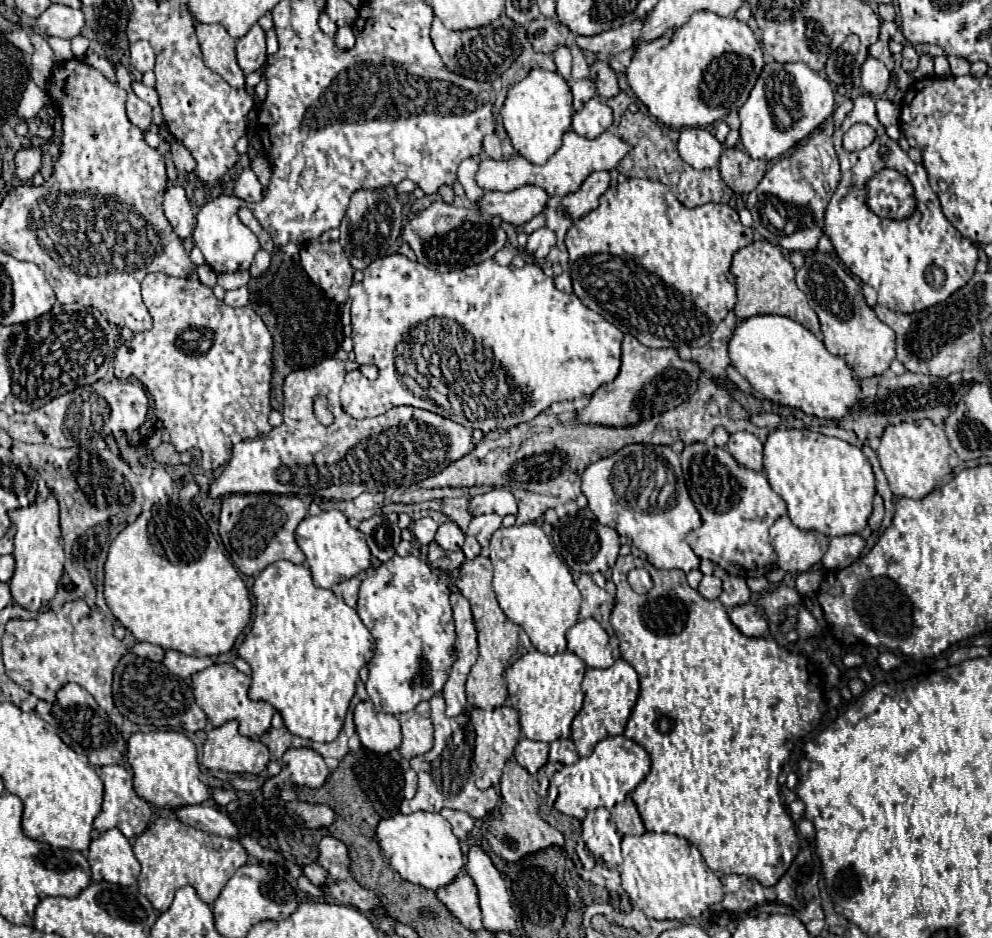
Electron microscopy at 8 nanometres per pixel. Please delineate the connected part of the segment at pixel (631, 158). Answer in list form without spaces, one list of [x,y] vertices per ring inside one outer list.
[[[625,112],[621,122],[619,122],[619,138],[631,146],[631,152],[625,154],[625,158],[617,164],[617,172],[623,174],[625,178],[647,178],[647,180],[657,180],[667,184],[669,188],[675,190],[677,200],[687,206],[703,206],[709,202],[719,202],[727,204],[729,198],[733,196],[733,190],[721,180],[719,168],[713,166],[709,170],[695,170],[687,162],[681,160],[677,152],[677,144],[669,138],[669,126],[655,122],[653,118],[641,114],[641,112]]]

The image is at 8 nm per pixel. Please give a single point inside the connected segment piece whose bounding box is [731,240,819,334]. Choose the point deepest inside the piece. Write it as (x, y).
(766, 284)

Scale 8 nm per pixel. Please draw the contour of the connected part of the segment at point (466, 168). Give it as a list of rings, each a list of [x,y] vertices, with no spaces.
[[[469,158],[469,160],[463,160],[459,164],[459,170],[457,170],[457,178],[465,190],[465,196],[469,198],[471,204],[477,202],[477,196],[481,196],[481,188],[477,188],[477,182],[475,182],[475,172],[477,172],[477,160],[475,158]]]

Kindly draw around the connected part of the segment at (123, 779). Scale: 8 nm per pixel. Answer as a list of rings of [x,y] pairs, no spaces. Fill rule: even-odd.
[[[115,764],[101,768],[101,780],[105,784],[103,810],[95,818],[95,828],[105,832],[109,828],[119,828],[127,838],[139,836],[151,818],[151,808],[133,790],[131,774]]]

